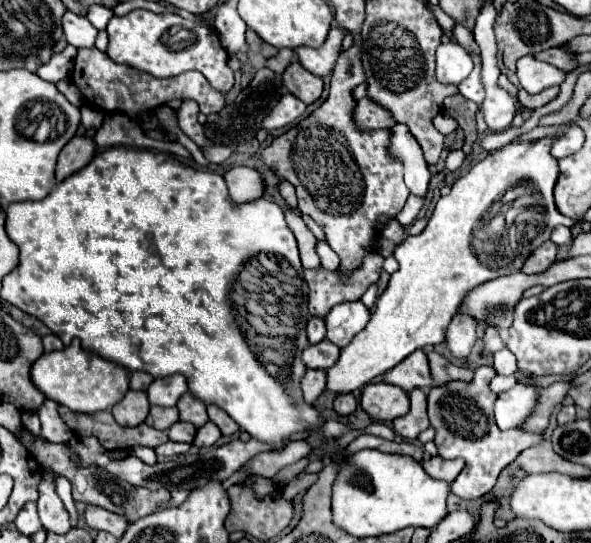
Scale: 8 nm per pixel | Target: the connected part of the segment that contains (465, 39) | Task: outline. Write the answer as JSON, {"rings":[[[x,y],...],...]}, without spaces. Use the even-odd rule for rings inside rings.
{"rings":[[[456,24],[456,28],[454,28],[454,40],[456,40],[460,46],[464,46],[464,48],[476,52],[476,54],[480,54],[480,48],[476,46],[474,36],[472,36],[464,26],[460,26],[460,24]]]}

